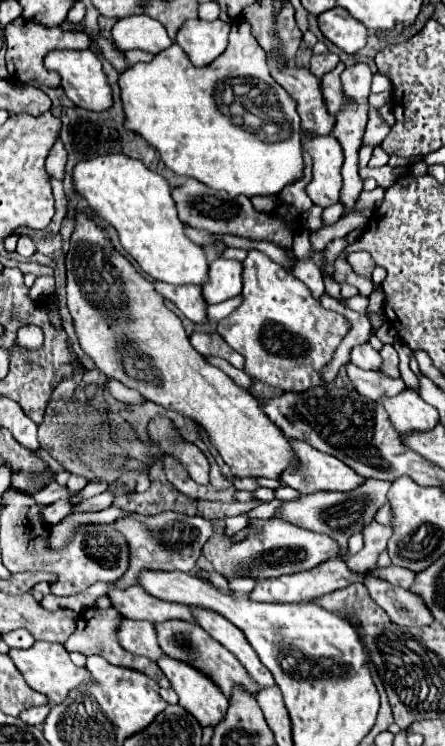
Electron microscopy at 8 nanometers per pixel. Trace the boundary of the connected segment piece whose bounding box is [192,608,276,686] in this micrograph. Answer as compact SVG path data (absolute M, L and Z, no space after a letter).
M192 608L192 612L194 612L198 624L216 642L220 642L224 648L228 648L260 686L274 686L276 684L270 670L266 670L266 666L260 662L260 658L256 656L252 646L244 638L242 630L238 630L232 622L224 620L224 616L216 614L216 612L210 612L210 610L204 610L204 608Z

